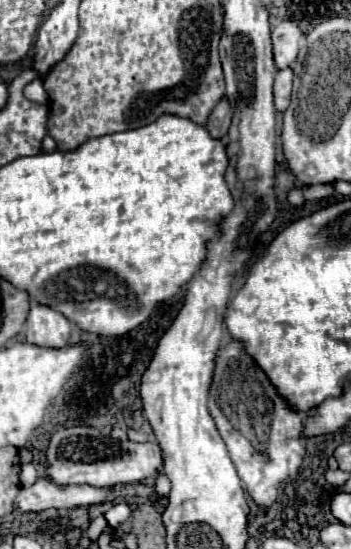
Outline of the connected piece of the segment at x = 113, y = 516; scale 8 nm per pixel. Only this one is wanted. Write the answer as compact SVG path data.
M119 503L111 505L111 509L105 511L103 515L105 515L105 519L107 519L107 523L109 523L111 527L117 527L117 525L121 525L123 521L127 521L131 513L132 509L129 504Z

